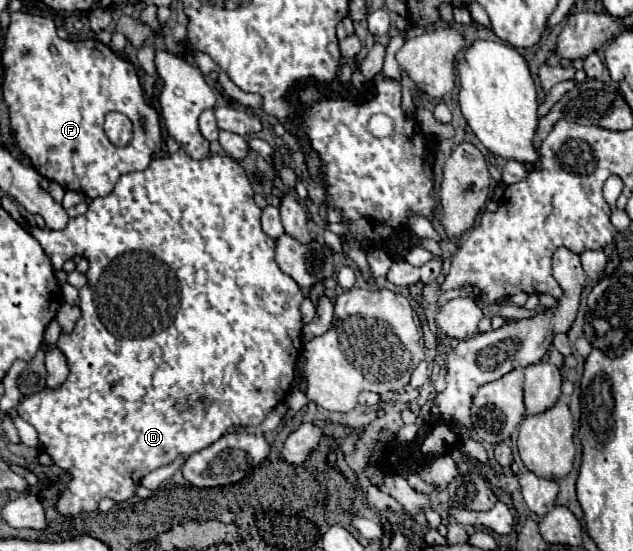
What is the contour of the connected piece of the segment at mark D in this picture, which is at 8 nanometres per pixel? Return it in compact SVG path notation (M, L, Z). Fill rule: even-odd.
M183 149L163 159L155 159L149 163L147 169L121 175L115 183L115 189L107 197L97 197L89 203L89 209L83 215L71 217L67 227L61 231L29 227L23 223L25 229L41 243L43 251L49 255L55 271L61 271L63 263L73 257L85 257L89 261L87 275L87 291L79 291L83 297L81 301L81 319L77 321L71 335L61 335L57 341L59 351L65 355L69 365L69 377L59 389L43 389L19 403L19 417L31 423L37 433L39 441L47 455L53 457L55 465L69 471L73 481L61 495L57 503L57 511L63 515L79 515L83 511L97 509L99 501L111 497L113 501L125 501L135 495L135 487L141 479L157 467L173 463L179 455L191 455L195 451L205 449L221 435L225 435L233 425L259 425L265 417L275 409L275 405L287 395L289 385L295 375L295 361L303 351L301 343L301 301L303 293L299 285L285 273L281 273L279 265L275 263L275 241L267 237L261 229L261 209L253 201L251 183L243 171L243 167L227 157L227 155L211 155L203 161L191 159Z

